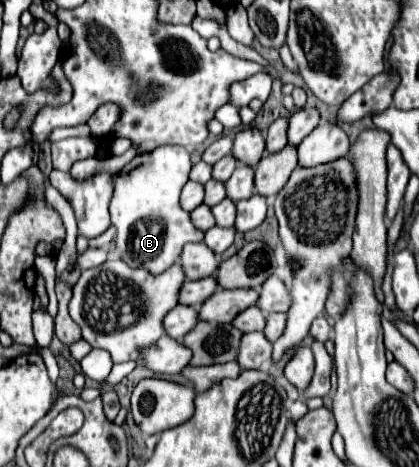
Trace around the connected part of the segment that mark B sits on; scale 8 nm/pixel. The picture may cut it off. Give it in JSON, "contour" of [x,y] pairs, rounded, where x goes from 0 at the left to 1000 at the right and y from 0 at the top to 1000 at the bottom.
{"contour":[[[387,310],[363,328],[325,332],[282,375],[263,435],[267,482],[277,486],[277,537],[310,572],[348,572],[387,585],[430,555],[444,520],[473,520],[487,499],[458,478],[453,456],[430,443],[430,409],[458,362],[453,328],[430,310]]]}

